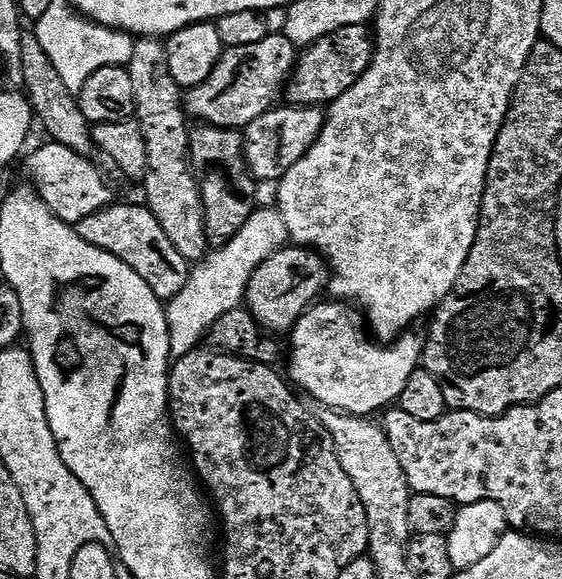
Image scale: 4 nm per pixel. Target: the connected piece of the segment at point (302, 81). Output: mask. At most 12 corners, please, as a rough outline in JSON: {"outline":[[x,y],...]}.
{"outline":[[351,25],[304,48],[288,102],[320,108],[369,67],[368,26]]}

